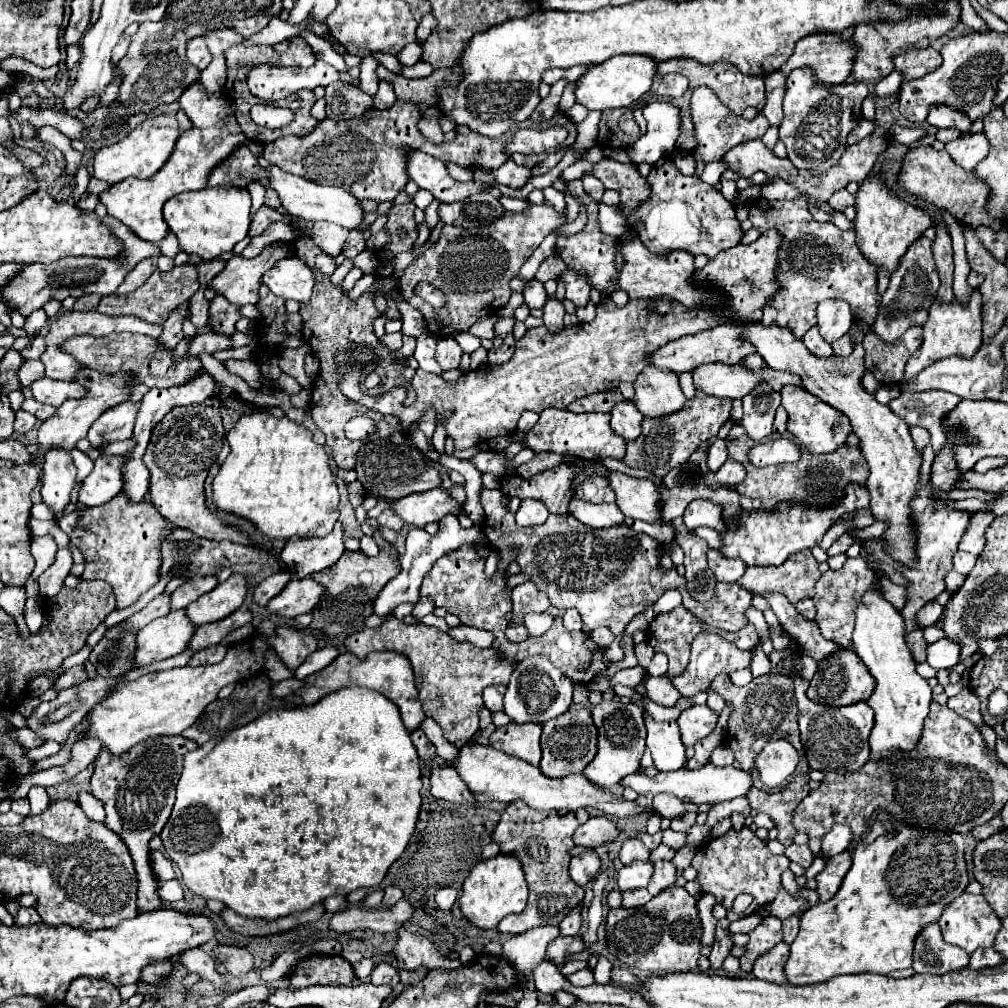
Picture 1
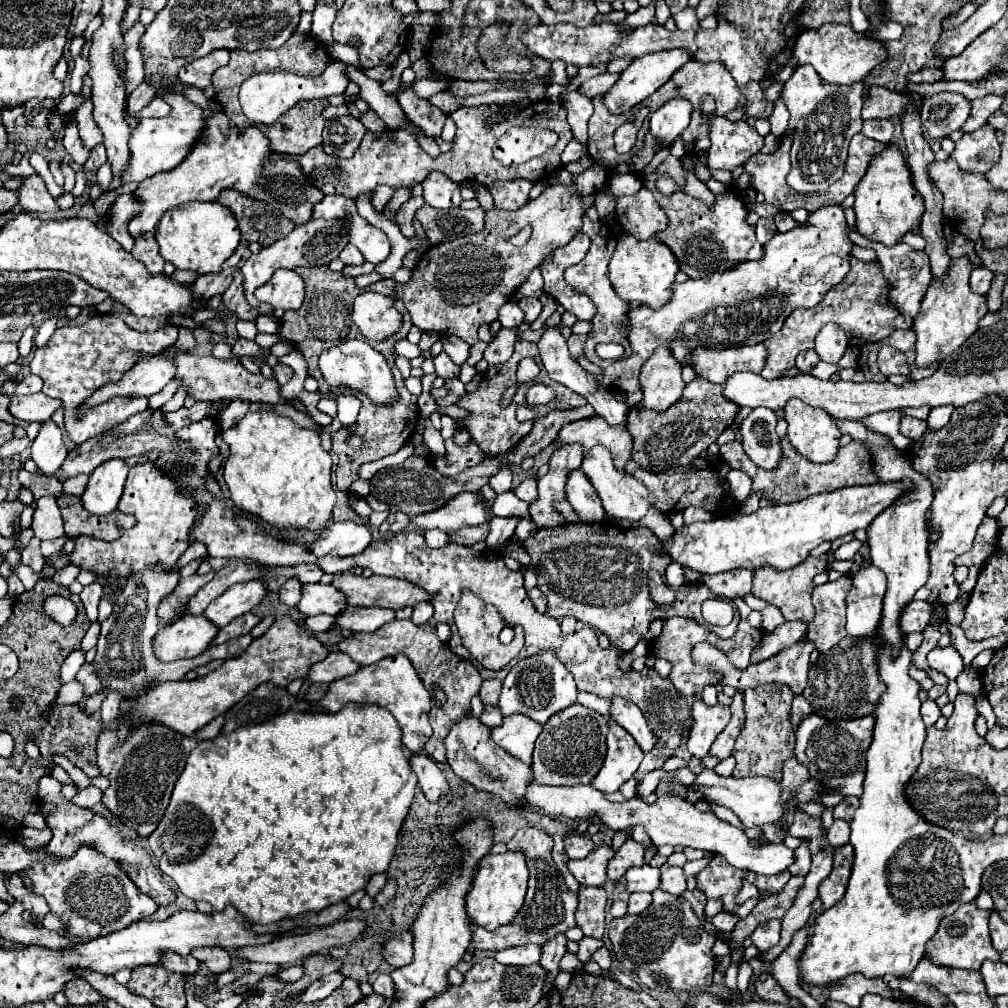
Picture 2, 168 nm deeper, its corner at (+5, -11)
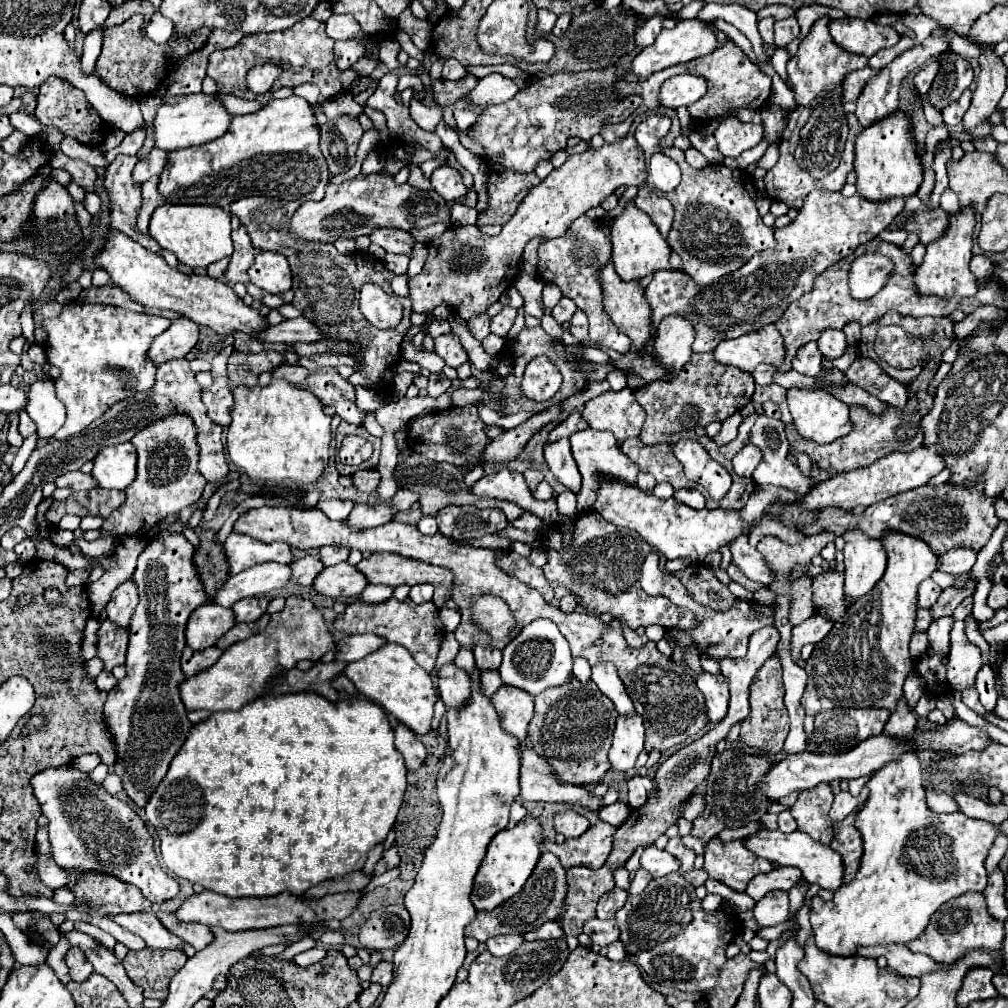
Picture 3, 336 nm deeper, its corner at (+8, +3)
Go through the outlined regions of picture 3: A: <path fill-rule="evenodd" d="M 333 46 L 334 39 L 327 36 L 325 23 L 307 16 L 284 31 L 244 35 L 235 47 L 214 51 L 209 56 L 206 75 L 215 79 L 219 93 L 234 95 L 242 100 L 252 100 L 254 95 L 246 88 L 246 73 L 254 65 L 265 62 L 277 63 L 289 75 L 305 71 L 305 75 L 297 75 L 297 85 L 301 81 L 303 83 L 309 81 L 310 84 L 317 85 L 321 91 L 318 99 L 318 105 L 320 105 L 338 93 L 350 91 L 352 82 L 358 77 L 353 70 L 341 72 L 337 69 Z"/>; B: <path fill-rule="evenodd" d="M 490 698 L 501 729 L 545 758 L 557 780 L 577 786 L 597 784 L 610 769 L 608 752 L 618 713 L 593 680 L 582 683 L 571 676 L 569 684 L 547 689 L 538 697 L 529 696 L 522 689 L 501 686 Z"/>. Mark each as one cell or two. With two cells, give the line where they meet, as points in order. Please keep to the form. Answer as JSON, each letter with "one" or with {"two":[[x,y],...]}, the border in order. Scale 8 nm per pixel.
{"A":"one","B":{"two":[[534,697],[534,711],[528,722],[523,742]]}}

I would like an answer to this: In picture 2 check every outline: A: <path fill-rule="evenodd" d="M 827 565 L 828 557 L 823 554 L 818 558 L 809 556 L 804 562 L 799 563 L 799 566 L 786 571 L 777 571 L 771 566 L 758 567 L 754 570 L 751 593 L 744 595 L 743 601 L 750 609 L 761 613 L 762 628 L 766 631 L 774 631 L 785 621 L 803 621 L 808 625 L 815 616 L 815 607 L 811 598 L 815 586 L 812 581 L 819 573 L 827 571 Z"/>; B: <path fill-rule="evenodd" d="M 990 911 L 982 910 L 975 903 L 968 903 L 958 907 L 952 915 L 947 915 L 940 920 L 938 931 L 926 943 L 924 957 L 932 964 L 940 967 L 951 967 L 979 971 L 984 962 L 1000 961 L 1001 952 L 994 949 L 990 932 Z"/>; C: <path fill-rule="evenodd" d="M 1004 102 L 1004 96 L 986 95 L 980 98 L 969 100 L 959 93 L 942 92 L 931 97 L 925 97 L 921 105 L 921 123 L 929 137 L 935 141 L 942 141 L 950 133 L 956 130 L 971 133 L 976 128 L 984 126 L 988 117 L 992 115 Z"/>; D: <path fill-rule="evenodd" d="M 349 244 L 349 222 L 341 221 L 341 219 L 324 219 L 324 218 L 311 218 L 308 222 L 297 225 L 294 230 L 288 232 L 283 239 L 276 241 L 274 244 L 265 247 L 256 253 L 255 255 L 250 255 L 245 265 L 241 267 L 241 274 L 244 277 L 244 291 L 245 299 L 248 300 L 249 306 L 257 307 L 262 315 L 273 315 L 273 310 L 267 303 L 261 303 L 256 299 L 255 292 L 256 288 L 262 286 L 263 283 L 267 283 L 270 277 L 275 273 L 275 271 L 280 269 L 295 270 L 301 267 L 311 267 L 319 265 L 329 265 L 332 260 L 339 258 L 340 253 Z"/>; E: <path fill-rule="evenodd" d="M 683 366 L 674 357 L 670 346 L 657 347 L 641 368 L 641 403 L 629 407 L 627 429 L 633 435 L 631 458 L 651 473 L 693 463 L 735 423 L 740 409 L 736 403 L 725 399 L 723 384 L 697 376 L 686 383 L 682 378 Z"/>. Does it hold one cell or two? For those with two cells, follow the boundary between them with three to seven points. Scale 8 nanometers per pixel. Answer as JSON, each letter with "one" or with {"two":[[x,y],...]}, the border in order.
{"A":{"two":[[751,592],[771,602],[781,612],[785,620]]},"B":"one","C":{"two":[[971,100],[969,114],[959,129]]},"D":"one","E":{"two":[[686,383],[681,395],[665,410],[648,409],[640,403]]}}

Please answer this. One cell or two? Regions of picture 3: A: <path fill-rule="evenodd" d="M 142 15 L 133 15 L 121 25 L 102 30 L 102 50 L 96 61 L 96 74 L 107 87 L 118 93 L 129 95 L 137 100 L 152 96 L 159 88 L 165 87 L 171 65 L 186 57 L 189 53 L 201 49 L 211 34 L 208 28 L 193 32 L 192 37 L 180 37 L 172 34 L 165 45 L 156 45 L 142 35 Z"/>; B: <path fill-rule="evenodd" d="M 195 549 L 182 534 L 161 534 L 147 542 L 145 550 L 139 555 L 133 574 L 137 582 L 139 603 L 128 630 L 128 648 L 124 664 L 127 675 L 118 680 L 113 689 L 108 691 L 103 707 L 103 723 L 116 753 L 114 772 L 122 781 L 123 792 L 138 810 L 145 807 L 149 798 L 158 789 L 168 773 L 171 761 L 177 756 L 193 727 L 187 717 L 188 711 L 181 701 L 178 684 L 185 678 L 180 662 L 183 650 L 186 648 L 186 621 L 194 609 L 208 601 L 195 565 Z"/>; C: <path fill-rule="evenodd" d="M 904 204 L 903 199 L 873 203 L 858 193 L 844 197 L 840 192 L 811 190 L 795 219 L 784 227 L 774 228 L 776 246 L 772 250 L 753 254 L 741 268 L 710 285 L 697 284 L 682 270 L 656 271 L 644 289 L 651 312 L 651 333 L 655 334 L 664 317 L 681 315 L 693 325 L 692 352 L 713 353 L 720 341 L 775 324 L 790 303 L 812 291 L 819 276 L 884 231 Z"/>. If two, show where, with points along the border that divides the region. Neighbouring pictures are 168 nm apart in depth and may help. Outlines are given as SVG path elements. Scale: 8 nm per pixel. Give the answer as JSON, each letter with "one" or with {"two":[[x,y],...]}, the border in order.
{"A":"one","B":"one","C":"one"}

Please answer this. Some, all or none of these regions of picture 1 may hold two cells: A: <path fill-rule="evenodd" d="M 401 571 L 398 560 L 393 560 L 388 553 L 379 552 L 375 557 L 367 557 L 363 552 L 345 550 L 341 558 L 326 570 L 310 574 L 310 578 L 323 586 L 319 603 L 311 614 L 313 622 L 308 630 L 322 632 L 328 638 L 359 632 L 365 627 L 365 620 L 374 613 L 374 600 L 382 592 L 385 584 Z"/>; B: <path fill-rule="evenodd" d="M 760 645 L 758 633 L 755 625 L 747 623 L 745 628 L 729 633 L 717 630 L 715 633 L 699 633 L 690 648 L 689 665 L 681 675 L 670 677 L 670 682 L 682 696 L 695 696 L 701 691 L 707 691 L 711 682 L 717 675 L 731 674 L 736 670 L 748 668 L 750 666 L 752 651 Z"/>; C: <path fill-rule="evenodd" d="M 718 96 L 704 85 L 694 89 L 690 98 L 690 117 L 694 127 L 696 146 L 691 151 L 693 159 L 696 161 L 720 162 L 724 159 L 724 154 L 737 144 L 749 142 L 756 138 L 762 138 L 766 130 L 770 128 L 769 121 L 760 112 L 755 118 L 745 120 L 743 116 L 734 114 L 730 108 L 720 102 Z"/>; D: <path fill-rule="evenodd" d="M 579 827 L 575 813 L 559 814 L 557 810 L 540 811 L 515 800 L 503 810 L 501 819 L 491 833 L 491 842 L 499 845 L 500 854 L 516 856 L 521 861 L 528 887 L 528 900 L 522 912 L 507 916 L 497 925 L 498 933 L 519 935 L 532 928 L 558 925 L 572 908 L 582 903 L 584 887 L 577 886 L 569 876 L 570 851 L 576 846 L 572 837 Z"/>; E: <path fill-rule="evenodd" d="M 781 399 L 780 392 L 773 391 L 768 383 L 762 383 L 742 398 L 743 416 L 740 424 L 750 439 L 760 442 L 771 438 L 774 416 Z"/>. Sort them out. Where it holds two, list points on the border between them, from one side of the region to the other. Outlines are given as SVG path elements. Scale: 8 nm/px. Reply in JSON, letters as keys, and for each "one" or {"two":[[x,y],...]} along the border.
{"A":"one","B":{"two":[[716,634],[724,637],[740,649],[751,651]]},"C":"one","D":"one","E":"one"}

